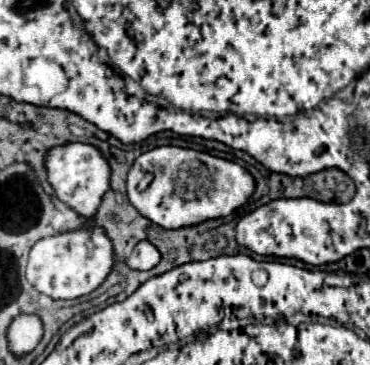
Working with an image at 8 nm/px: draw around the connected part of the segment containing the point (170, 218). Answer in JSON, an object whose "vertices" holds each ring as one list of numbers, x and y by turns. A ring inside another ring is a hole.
{"vertices":[[151,149,135,159,127,177,127,197,131,205,163,229,181,229,207,219,227,217,239,209,253,191,255,179,247,169,233,161,211,157,209,153,193,149]]}

